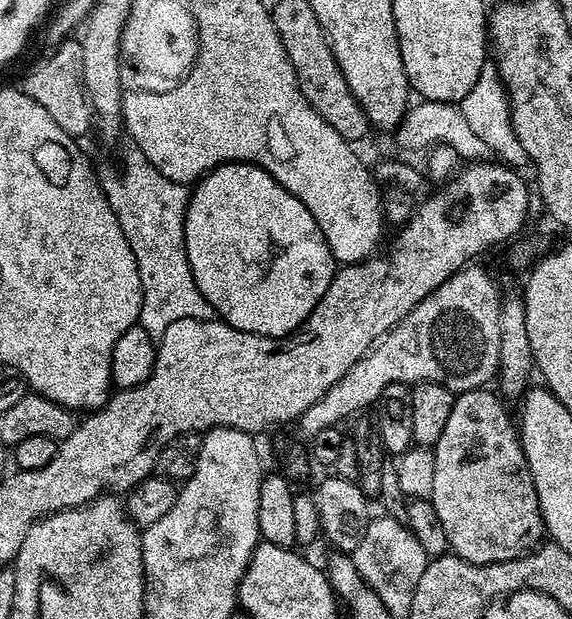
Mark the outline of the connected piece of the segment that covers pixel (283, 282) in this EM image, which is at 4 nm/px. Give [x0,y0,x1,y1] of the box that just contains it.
[186,163,336,337]

